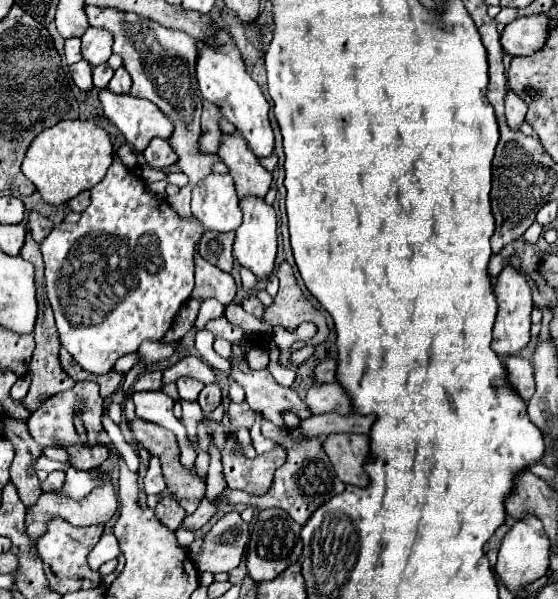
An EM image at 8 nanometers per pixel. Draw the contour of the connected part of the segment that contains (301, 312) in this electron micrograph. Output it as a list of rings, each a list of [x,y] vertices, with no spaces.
[[[283,261],[277,269],[277,277],[281,281],[279,293],[273,297],[273,303],[269,307],[265,307],[265,315],[263,321],[269,323],[271,327],[279,325],[287,331],[295,331],[299,327],[299,323],[303,321],[311,321],[317,325],[317,333],[313,339],[309,341],[295,341],[293,349],[301,349],[309,343],[319,345],[329,337],[329,327],[325,323],[325,317],[319,309],[313,307],[313,303],[303,295],[303,291],[297,285],[297,279],[293,275],[293,269],[287,261]]]

